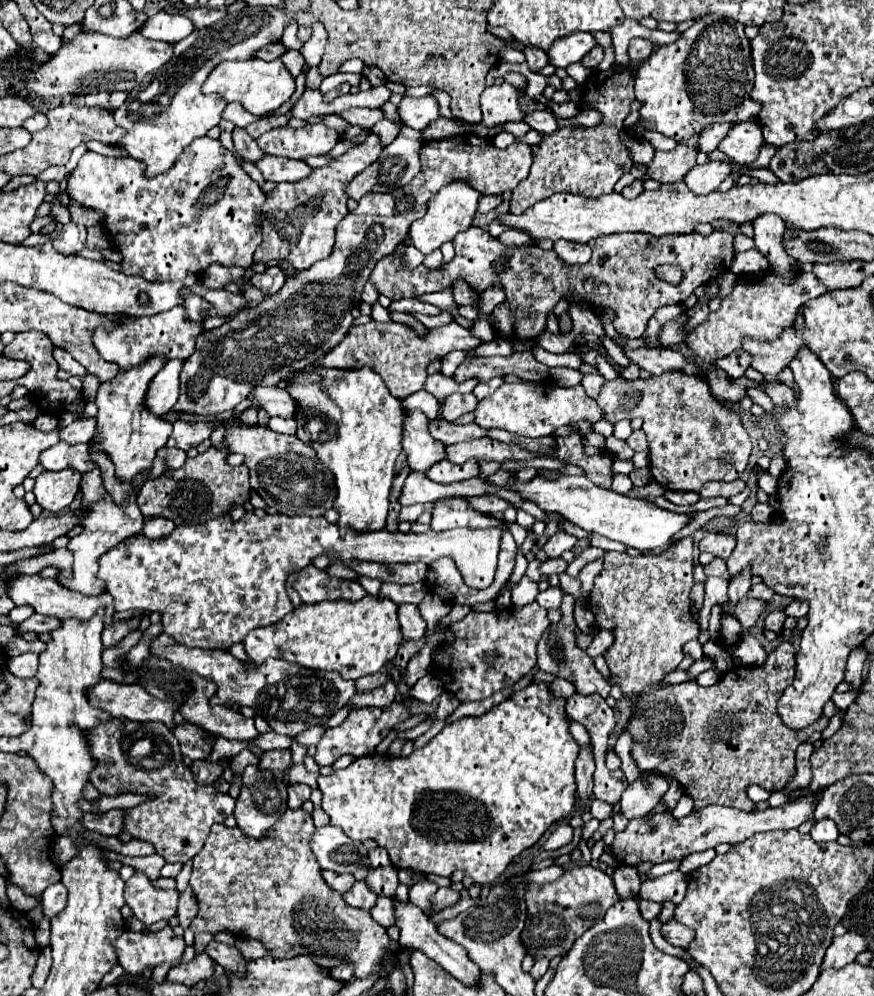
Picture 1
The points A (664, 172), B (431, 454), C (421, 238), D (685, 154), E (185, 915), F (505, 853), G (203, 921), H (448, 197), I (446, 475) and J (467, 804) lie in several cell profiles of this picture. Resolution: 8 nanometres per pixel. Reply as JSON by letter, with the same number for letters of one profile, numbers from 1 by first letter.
{"A":1,"B":2,"C":3,"D":1,"E":4,"F":5,"G":6,"H":3,"I":7,"J":5}

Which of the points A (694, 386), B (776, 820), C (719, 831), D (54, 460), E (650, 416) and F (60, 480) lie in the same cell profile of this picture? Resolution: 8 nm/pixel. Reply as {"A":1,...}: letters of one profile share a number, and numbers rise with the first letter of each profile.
{"A":1,"B":2,"C":2,"D":3,"E":1,"F":4}

